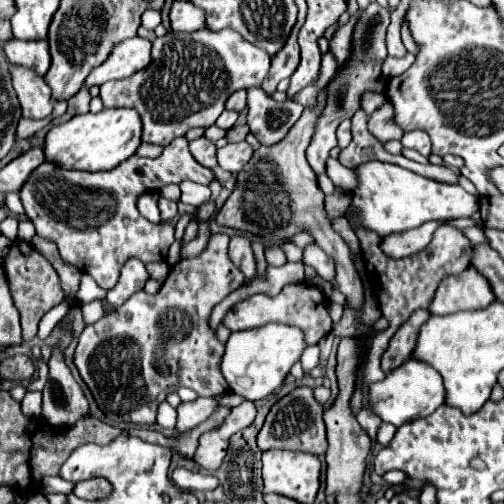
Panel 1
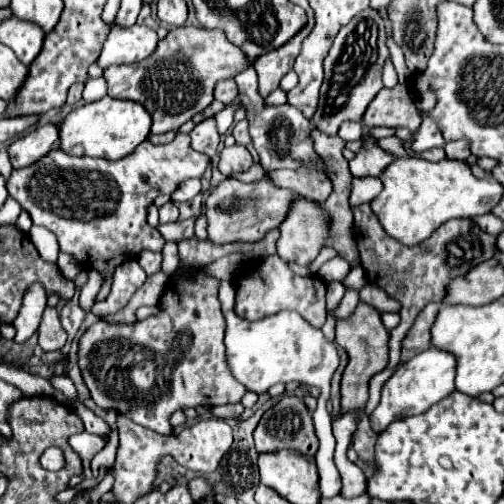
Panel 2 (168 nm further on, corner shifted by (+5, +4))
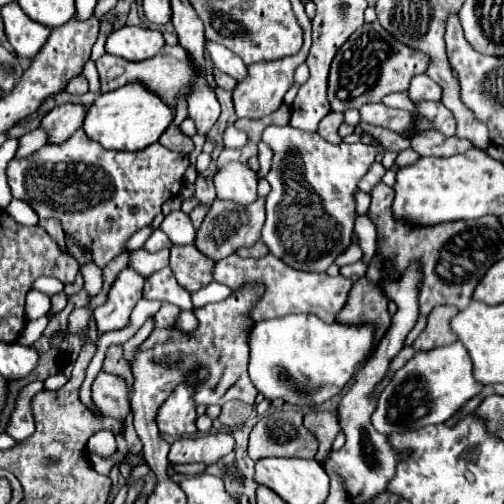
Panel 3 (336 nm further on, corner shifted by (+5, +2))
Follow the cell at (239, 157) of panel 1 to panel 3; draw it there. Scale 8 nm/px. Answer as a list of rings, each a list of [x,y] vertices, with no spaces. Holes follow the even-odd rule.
[[[227,163],[221,167],[215,177],[217,197],[229,199],[235,203],[251,203],[257,197],[257,177],[247,163]]]

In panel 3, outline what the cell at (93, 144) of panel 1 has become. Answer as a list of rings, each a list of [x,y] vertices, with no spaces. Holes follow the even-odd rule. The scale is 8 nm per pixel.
[[[125,85],[111,93],[101,93],[95,103],[89,107],[83,131],[87,137],[111,151],[139,151],[155,143],[167,125],[173,121],[173,109],[159,101],[157,95],[147,91],[143,85]]]

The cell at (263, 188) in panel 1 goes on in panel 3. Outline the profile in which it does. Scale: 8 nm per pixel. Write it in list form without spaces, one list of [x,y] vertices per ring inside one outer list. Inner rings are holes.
[[[215,197],[209,207],[207,217],[203,219],[201,229],[197,231],[195,245],[203,255],[213,257],[215,261],[221,261],[223,257],[229,257],[239,247],[255,245],[261,237],[263,225],[265,225],[265,199],[263,197],[257,197],[253,203],[247,203],[247,205],[237,205],[233,201]]]

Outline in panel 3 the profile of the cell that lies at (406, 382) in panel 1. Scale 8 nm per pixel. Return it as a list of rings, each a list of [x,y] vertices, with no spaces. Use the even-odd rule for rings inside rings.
[[[455,341],[449,347],[433,349],[431,353],[417,353],[403,369],[399,369],[377,399],[377,409],[371,415],[371,423],[385,435],[405,433],[405,429],[421,429],[431,423],[443,423],[473,395],[481,393],[481,389],[483,387],[473,381],[471,357],[467,349]]]

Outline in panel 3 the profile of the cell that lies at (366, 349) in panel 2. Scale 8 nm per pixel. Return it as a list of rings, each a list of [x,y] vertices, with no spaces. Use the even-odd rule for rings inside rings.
[[[359,279],[353,283],[347,303],[337,315],[337,323],[341,325],[371,325],[375,327],[375,341],[373,347],[377,345],[379,339],[387,333],[391,325],[391,315],[387,311],[389,299],[385,293],[379,289],[379,285],[369,283],[367,279]]]

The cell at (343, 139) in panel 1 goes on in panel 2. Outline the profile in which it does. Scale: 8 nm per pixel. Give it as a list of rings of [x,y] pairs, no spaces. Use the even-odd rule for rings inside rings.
[[[345,121],[345,123],[339,127],[339,137],[345,139],[345,141],[361,139],[361,137],[363,137],[363,123],[357,123],[357,121]]]

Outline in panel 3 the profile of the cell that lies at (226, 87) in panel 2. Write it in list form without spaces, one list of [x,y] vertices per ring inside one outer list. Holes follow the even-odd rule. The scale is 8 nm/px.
[[[215,69],[213,73],[215,73],[215,83],[217,83],[217,87],[227,89],[227,91],[233,91],[233,89],[235,89],[237,81],[235,81],[233,77],[227,77],[225,73],[219,73],[219,69]]]

